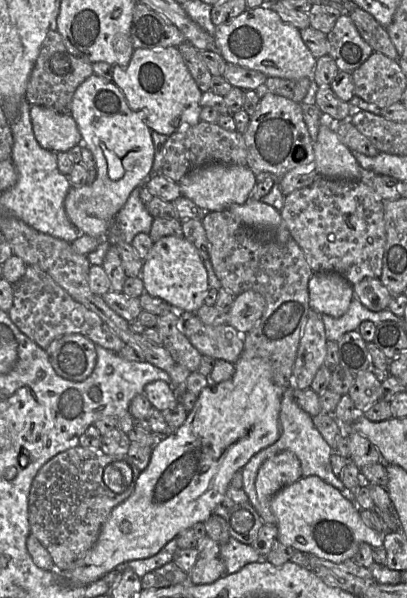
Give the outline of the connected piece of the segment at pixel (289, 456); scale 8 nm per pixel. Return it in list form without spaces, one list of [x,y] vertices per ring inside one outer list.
[[[290,451],[279,452],[260,466],[255,482],[258,503],[254,508],[264,524],[276,524],[271,510],[273,496],[302,477],[300,461]]]

